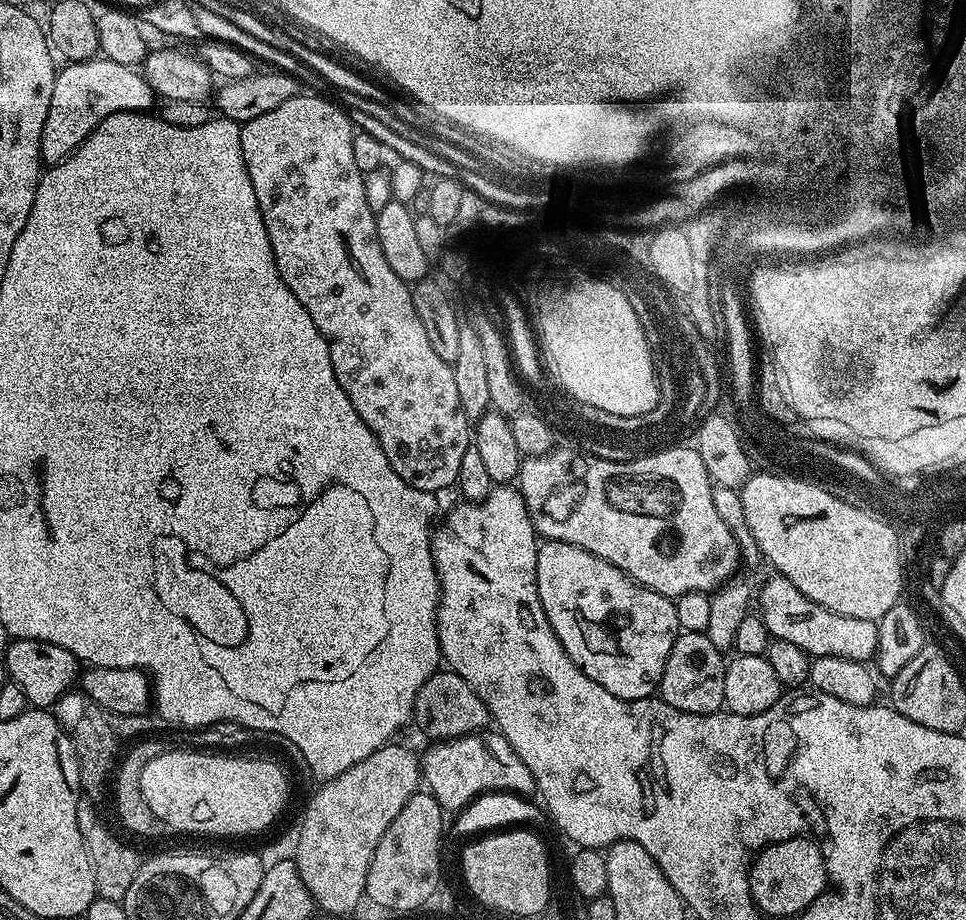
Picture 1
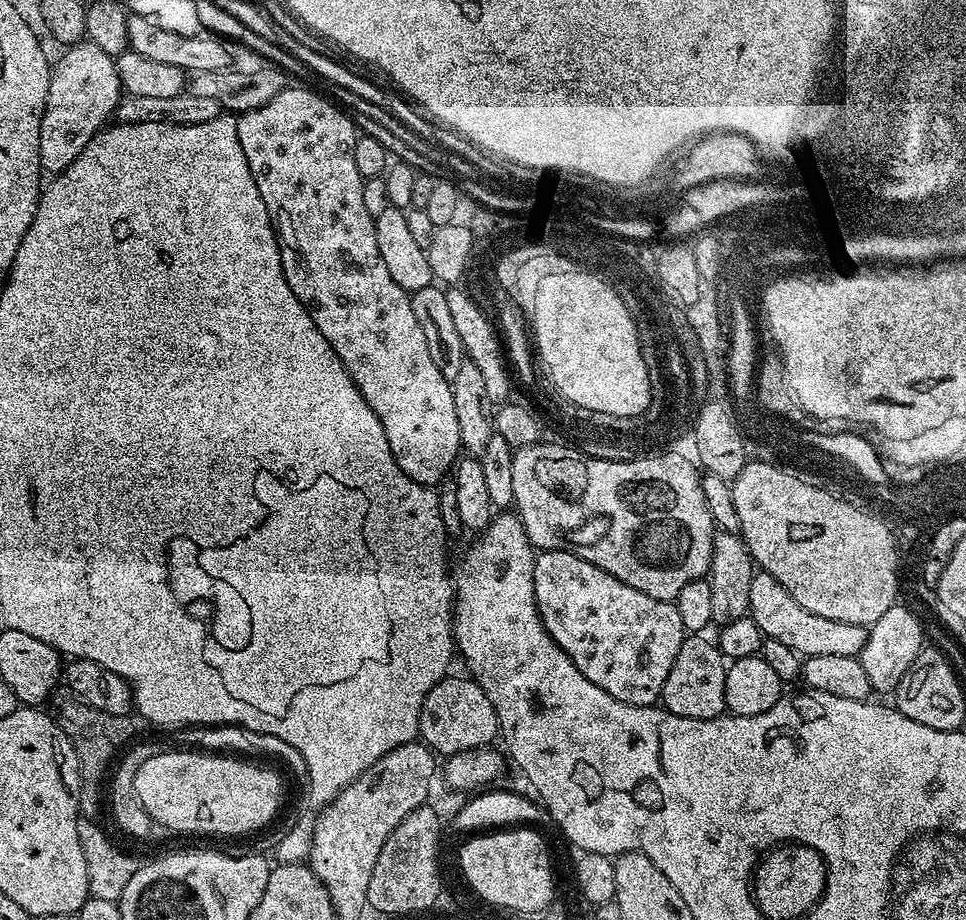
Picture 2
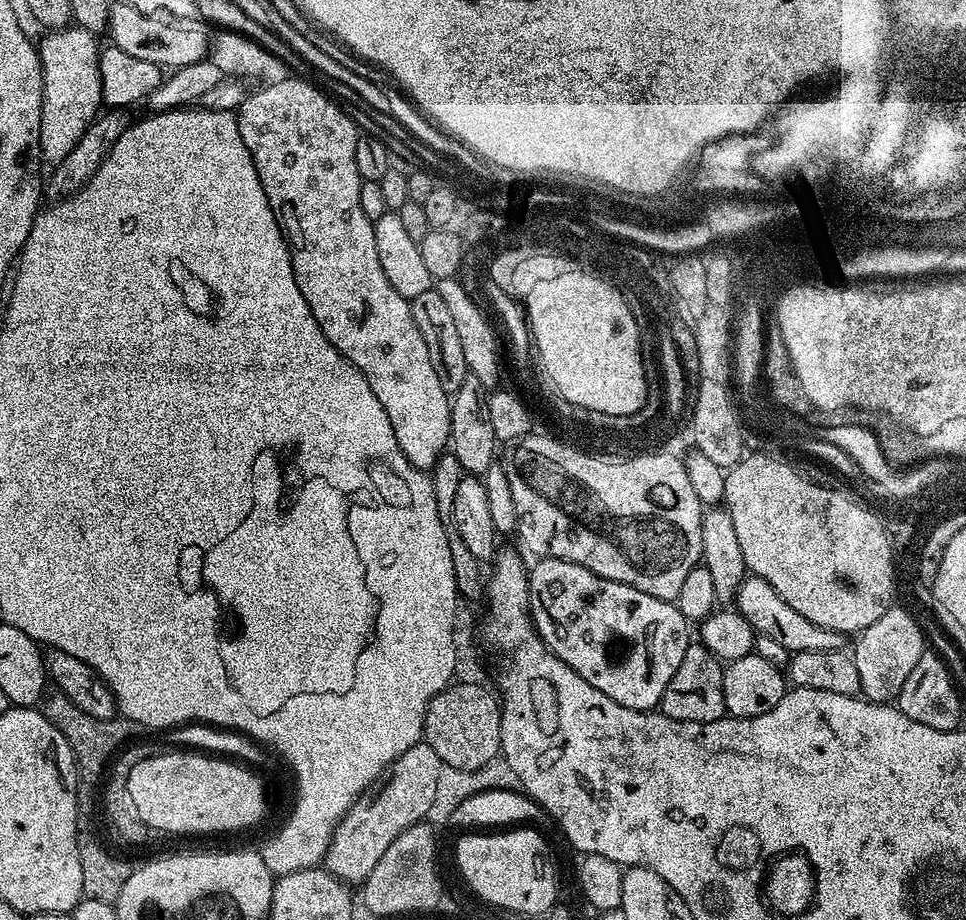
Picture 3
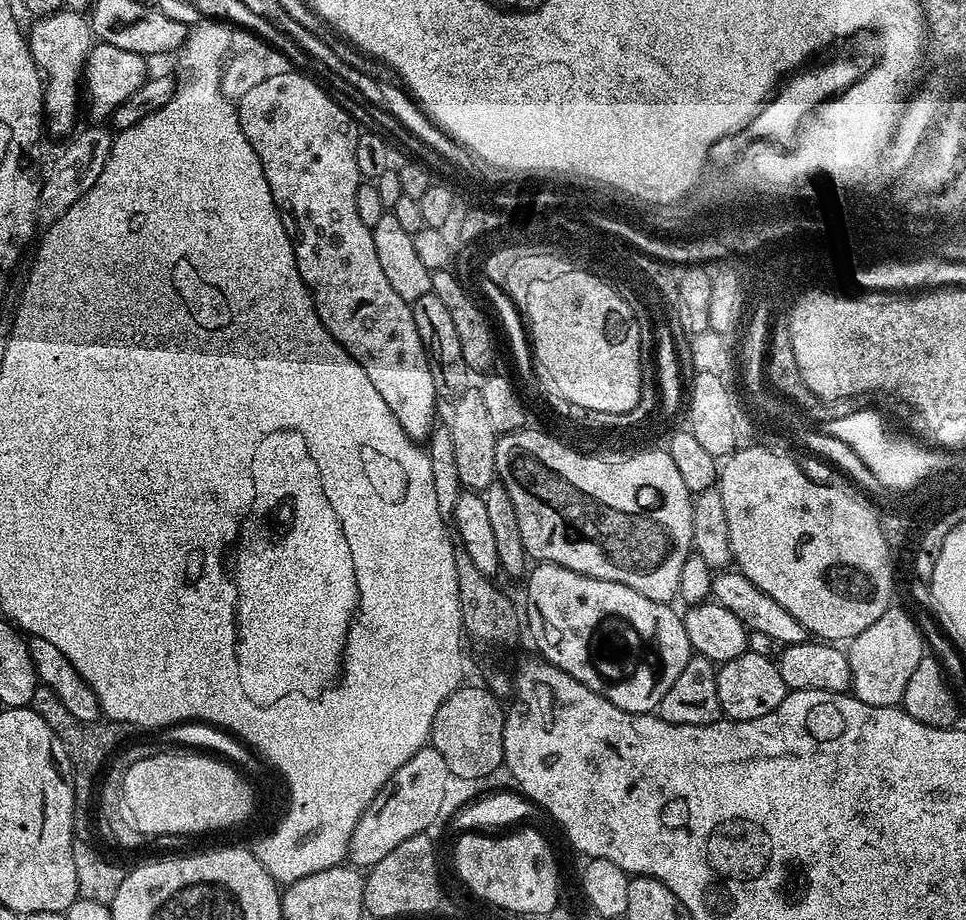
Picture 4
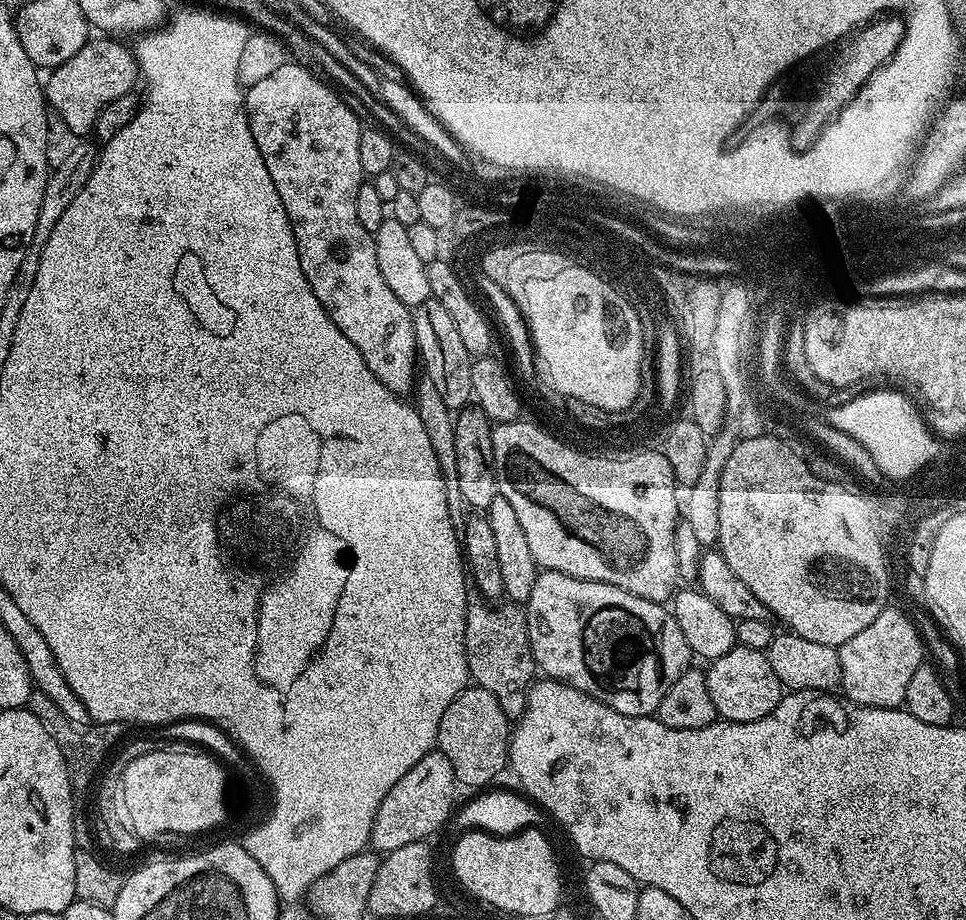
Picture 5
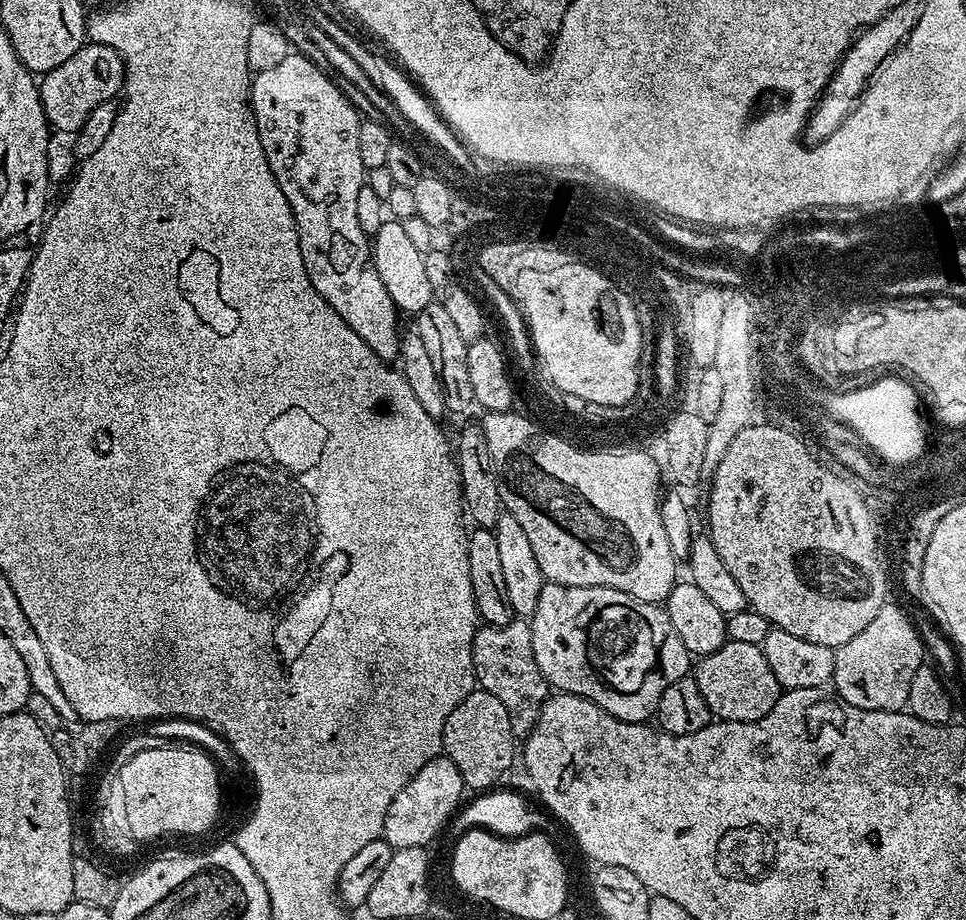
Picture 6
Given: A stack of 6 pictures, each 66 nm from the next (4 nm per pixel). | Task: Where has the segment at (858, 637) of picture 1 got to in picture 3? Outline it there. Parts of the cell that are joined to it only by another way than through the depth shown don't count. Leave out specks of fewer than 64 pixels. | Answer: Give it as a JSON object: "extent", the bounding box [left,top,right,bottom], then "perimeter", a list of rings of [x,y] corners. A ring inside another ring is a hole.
{"extent":[734,575,845,654],"perimeter":[[[745,575],[740,589],[736,591],[734,608],[742,614],[742,618],[746,618],[746,622],[750,622],[756,633],[766,638],[774,638],[774,642],[782,642],[782,646],[786,646],[790,654],[806,650],[834,650],[845,647],[845,633],[826,630],[826,626],[818,626],[810,622],[810,618],[798,614],[798,610],[787,604],[778,594],[778,590],[774,590],[774,586],[770,586],[770,582],[766,582],[766,578],[761,576]]]}

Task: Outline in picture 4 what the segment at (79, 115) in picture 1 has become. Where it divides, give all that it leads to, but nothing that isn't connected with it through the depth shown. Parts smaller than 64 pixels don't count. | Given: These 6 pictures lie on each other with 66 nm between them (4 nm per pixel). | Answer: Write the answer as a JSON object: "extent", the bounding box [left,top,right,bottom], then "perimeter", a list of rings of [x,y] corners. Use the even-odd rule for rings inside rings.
{"extent":[26,10,94,137],"perimeter":[[[67,10],[52,12],[39,17],[32,24],[26,32],[26,39],[34,62],[46,77],[44,118],[47,131],[52,131],[56,136],[67,137],[77,127],[76,95],[81,95],[84,63],[94,43],[89,17]]]}

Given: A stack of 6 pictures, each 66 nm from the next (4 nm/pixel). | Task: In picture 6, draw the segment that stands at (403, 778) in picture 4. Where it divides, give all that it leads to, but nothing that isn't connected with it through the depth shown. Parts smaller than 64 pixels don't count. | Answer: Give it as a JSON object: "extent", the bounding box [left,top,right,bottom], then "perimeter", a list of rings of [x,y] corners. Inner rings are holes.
{"extent":[382,755,466,850],"perimeter":[[[446,755],[435,756],[402,790],[398,790],[398,798],[390,802],[390,810],[386,810],[382,839],[394,850],[404,847],[431,845],[431,840],[449,826],[461,807],[460,799],[466,795],[464,779],[454,766],[454,762]]]}

